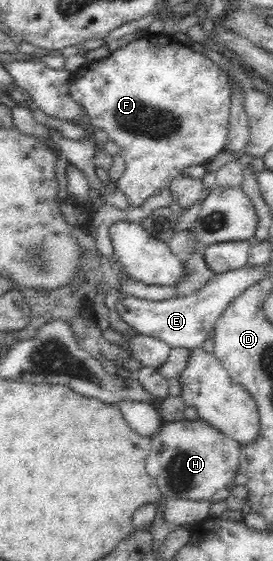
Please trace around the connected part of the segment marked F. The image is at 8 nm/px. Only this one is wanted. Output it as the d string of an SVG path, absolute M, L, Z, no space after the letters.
M148 34L129 42L127 45L123 45L114 52L110 52L106 58L91 62L87 61L86 64L72 73L70 93L73 100L83 106L83 110L87 111L90 124L95 128L105 130L108 134L108 140L115 142L117 153L124 158L125 170L117 180L116 186L127 196L128 202L133 206L139 207L157 190L169 188L171 180L183 174L183 168L206 163L214 156L217 156L219 152L224 150L228 139L231 104L231 87L228 75L203 53L191 49L190 45L184 45L168 34Z

